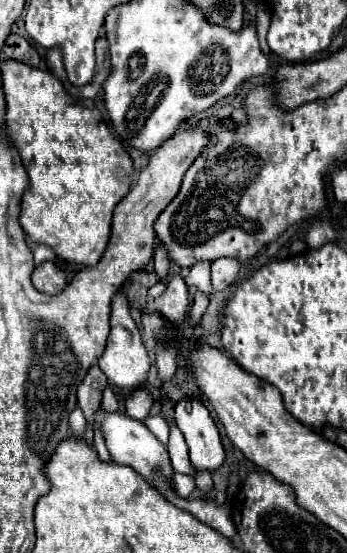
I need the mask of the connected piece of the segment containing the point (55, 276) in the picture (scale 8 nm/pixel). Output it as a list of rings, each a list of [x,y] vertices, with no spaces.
[[[47,261],[47,263],[41,263],[41,267],[35,267],[33,285],[41,293],[57,295],[61,289],[67,287],[67,279],[65,279],[65,273],[53,261]]]

